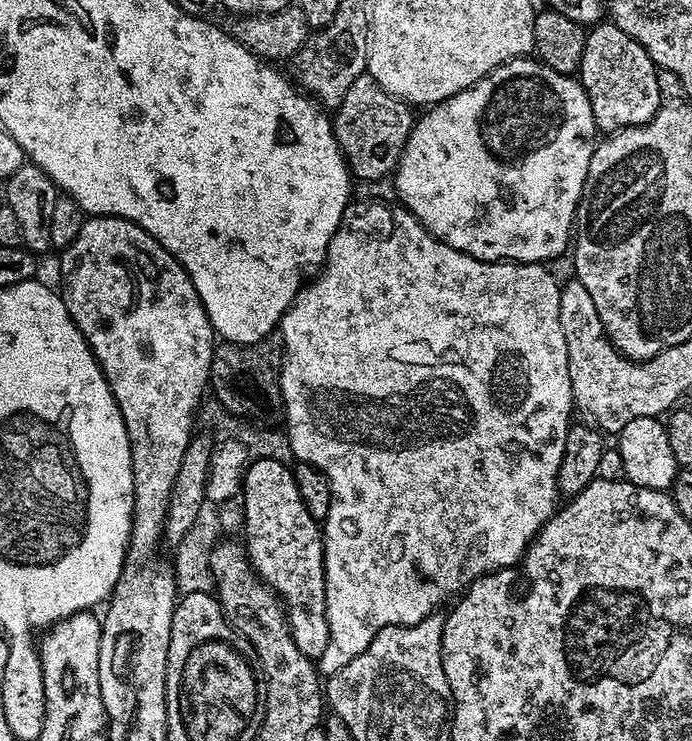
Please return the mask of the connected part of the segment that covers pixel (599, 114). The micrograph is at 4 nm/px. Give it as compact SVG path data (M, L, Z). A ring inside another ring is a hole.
M600 22L588 32L586 50L582 54L578 79L584 92L590 98L590 110L594 114L594 122L601 133L621 132L624 128L633 128L639 124L650 122L660 109L660 80L656 63L646 54L646 50L630 34L626 34L619 26L611 22Z

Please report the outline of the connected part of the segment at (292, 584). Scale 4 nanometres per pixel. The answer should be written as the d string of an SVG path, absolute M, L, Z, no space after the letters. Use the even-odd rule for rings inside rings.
M280 458L253 459L248 466L244 476L242 501L244 500L244 537L243 543L248 549L248 560L252 563L252 570L260 577L264 583L269 584L272 591L280 597L282 607L288 618L288 629L292 631L294 646L298 646L298 650L302 650L302 654L306 654L306 658L313 662L319 662L323 652L326 650L326 642L330 642L330 626L326 622L326 582L324 581L324 537L322 535L321 525L310 514L310 510L306 510L306 502L302 502L302 494L298 494L298 486L295 478L292 477L292 468Z

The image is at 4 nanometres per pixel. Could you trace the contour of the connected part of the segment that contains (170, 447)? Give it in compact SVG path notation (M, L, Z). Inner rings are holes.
M92 216L76 232L76 237L68 244L64 257L60 260L60 280L64 283L62 295L64 305L74 318L78 330L86 338L98 366L104 372L106 382L114 394L114 402L118 402L118 410L122 414L122 422L126 426L126 434L130 438L130 454L132 455L132 469L134 470L134 488L138 484L175 484L178 470L181 469L183 455L186 454L187 446L194 437L192 423L198 420L196 407L204 396L204 388L209 387L212 375L212 340L214 333L212 323L198 298L198 290L194 290L194 282L186 274L186 270L177 265L173 256L161 246L146 230L142 230L132 220L124 220L120 216Z

